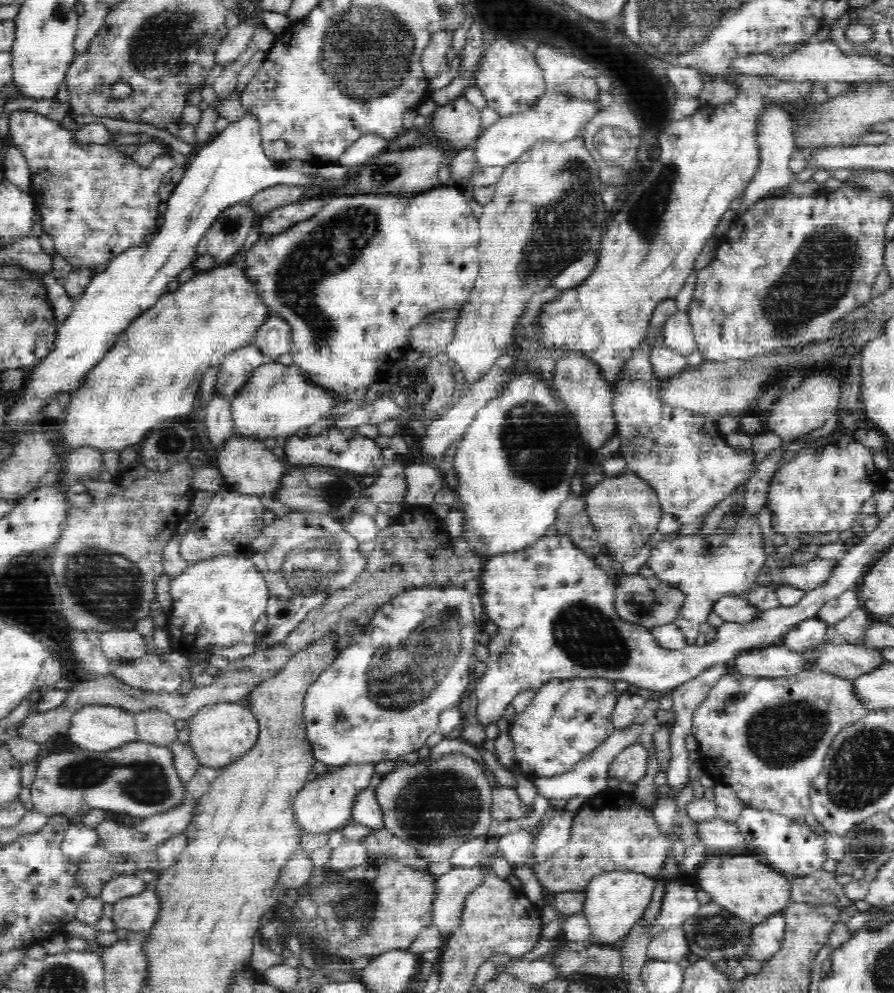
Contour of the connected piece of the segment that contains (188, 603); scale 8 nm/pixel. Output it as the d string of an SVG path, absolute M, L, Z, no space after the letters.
M218 554L189 564L170 583L173 606L168 615L166 630L171 634L174 650L188 656L193 652L210 651L215 646L229 647L241 642L245 634L253 631L258 616L264 612L268 602L268 588L262 576L250 554Z

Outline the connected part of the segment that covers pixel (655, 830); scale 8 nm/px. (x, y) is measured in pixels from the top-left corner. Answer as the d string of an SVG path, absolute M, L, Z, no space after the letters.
M607 786L587 798L572 815L571 834L565 844L544 862L531 862L533 872L543 887L555 893L586 889L594 877L609 870L636 870L651 877L661 877L678 832L687 834L689 826L684 824L678 829L678 825L672 825L670 832L663 834L654 819L654 808L656 801L654 806L646 806L634 799L633 792L621 792Z

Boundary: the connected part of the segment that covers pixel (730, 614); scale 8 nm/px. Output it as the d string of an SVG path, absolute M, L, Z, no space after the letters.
M741 595L722 597L714 605L713 611L726 623L736 623L739 625L749 625L765 612L756 603L750 602L748 598Z

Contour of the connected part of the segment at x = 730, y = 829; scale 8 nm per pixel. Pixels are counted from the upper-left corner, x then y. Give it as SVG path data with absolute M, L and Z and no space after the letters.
M717 816L709 821L701 821L697 826L700 840L707 842L707 854L722 853L721 850L732 850L729 853L734 853L734 850L742 844L742 831L736 821L730 822Z

